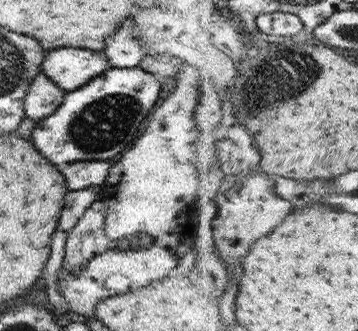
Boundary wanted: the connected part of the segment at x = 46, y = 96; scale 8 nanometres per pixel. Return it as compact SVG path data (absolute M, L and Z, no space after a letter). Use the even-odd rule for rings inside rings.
M42 71L30 83L24 99L24 115L34 121L47 119L63 103L66 91L57 87Z

